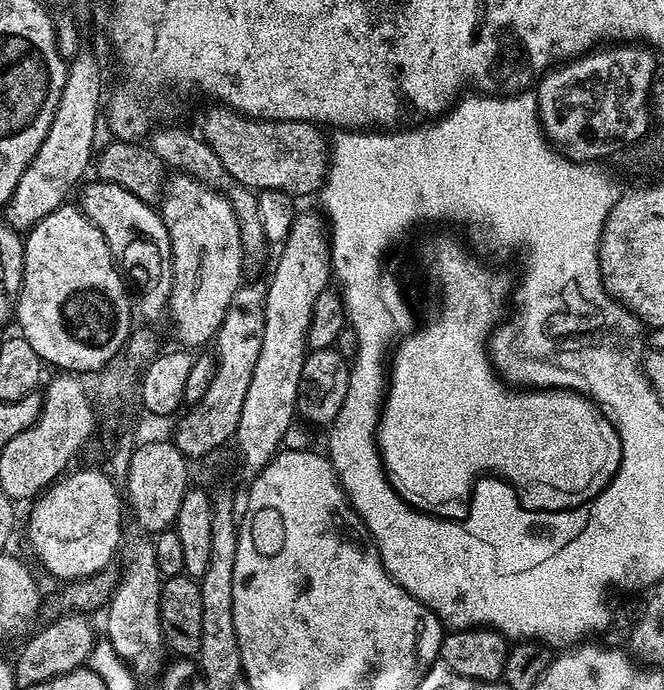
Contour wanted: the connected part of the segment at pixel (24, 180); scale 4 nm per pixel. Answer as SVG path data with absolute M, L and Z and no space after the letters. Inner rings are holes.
M77 51L76 58L68 64L66 86L62 86L62 98L58 102L58 110L54 110L54 122L50 122L50 130L42 146L38 146L38 154L34 154L30 166L26 166L26 174L18 178L14 194L3 205L3 219L21 234L46 218L46 214L65 207L67 200L64 199L71 194L72 187L74 192L85 179L84 171L87 168L89 171L93 163L94 128L102 115L100 91L104 88L104 80L100 77L101 61L91 51L82 51Z

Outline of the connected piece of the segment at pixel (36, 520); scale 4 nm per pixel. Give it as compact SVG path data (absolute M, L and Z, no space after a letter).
M80 468L69 471L67 474L60 477L55 484L51 484L49 488L45 488L39 496L35 497L31 501L30 507L32 509L28 512L28 544L32 547L34 555L40 559L40 564L49 572L52 576L57 576L60 582L71 582L73 580L79 580L81 576L92 576L96 572L103 571L109 567L108 562L111 560L112 555L117 555L118 549L122 544L122 533L120 534L120 500L122 504L122 496L116 493L117 485L114 483L111 476L107 471L101 470L100 472L96 468Z

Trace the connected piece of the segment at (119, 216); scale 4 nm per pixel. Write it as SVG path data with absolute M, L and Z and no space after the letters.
M99 178L90 180L79 189L79 192L81 192L78 207L84 215L89 216L98 226L98 230L104 236L104 241L108 244L108 249L112 252L112 259L116 261L117 265L124 270L136 268L136 284L140 287L140 300L138 296L139 315L141 312L146 319L156 320L160 315L165 315L168 307L168 296L172 293L172 247L170 246L170 238L164 225L164 219L161 218L159 211L153 205L147 204L146 201L134 194L130 194L130 190L126 190L117 184L111 184L109 180Z

